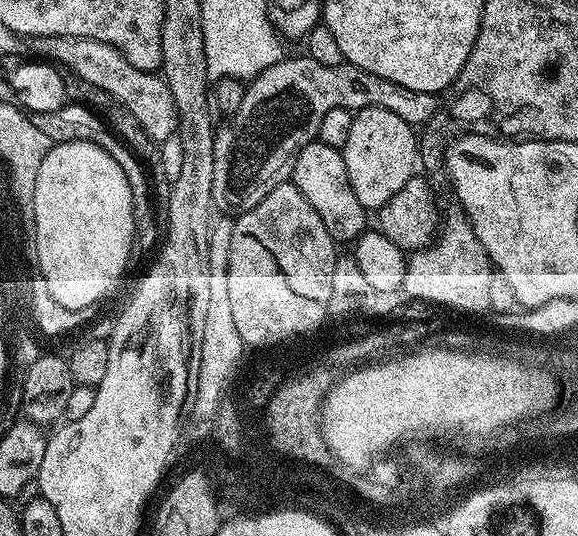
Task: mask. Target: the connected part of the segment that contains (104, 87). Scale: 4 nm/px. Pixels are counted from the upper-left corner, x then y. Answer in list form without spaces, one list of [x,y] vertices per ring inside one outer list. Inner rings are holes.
[[[43,36],[37,41],[37,44],[39,57],[57,62],[66,72],[67,70],[75,72],[84,83],[91,84],[92,87],[114,96],[116,102],[114,104],[130,112],[152,141],[168,140],[177,133],[178,107],[176,102],[166,102],[166,104],[164,102],[158,102],[158,104],[146,102],[146,100],[173,100],[171,90],[158,72],[136,70],[136,66],[132,66],[132,62],[128,62],[128,58],[119,48],[113,48],[111,44],[96,42],[88,38]]]

